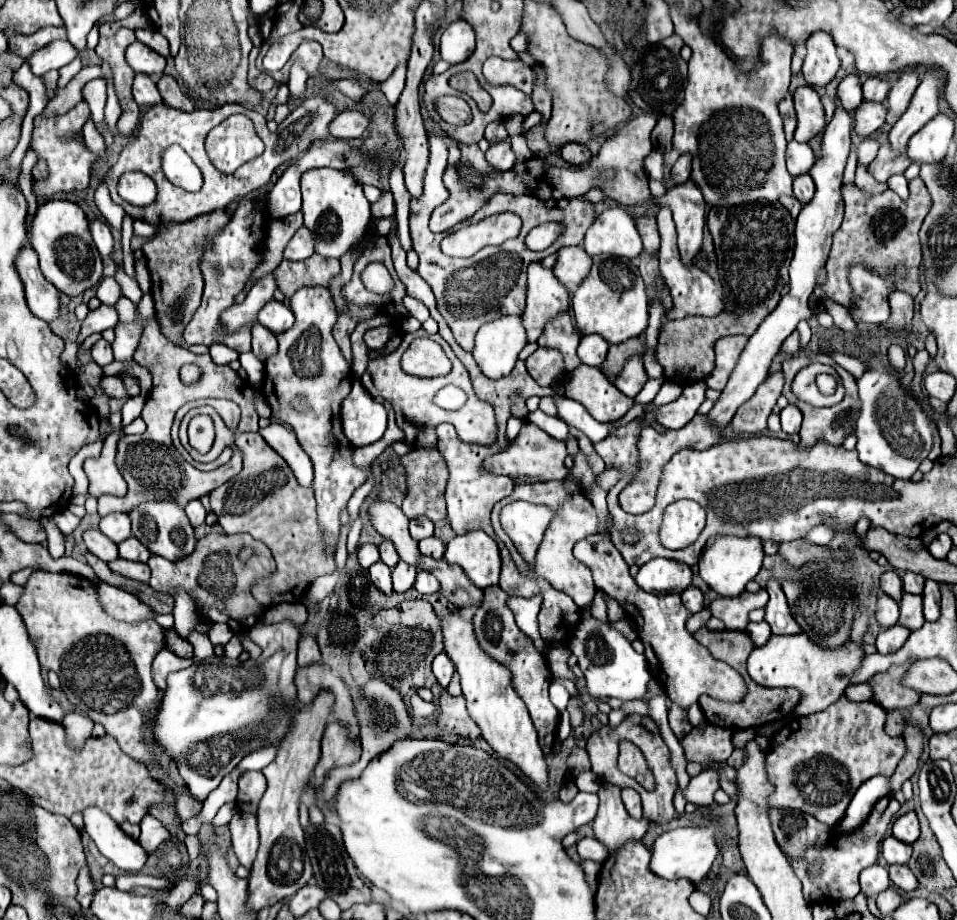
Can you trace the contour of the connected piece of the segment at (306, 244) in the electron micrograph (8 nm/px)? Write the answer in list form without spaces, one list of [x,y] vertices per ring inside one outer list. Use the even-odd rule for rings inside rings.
[[[297,229],[297,233],[287,243],[283,255],[285,259],[307,259],[313,253],[313,237],[307,229]]]

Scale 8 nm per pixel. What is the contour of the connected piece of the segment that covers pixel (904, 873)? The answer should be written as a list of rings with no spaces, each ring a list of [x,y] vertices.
[[[891,865],[889,879],[893,881],[895,887],[899,887],[903,891],[913,891],[917,887],[917,879],[915,879],[915,875],[911,875],[911,869],[907,865]]]

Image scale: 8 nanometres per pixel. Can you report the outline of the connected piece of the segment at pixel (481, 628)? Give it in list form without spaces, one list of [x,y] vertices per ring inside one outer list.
[[[489,587],[485,591],[485,599],[481,607],[475,611],[473,617],[473,631],[479,641],[479,647],[495,661],[505,665],[513,675],[513,689],[523,699],[523,703],[529,709],[529,715],[533,719],[533,725],[539,733],[539,745],[545,755],[549,755],[553,749],[553,743],[557,741],[557,725],[559,725],[559,711],[549,701],[549,685],[553,681],[549,667],[545,665],[545,657],[533,647],[533,641],[517,627],[511,609],[507,607],[507,593],[499,591],[499,587]]]

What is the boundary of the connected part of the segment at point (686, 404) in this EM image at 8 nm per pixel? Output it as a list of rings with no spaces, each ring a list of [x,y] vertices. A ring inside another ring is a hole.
[[[705,381],[691,383],[683,389],[683,395],[667,405],[657,407],[655,419],[667,429],[681,429],[687,421],[691,421],[699,409],[699,405],[705,401],[707,385]]]

